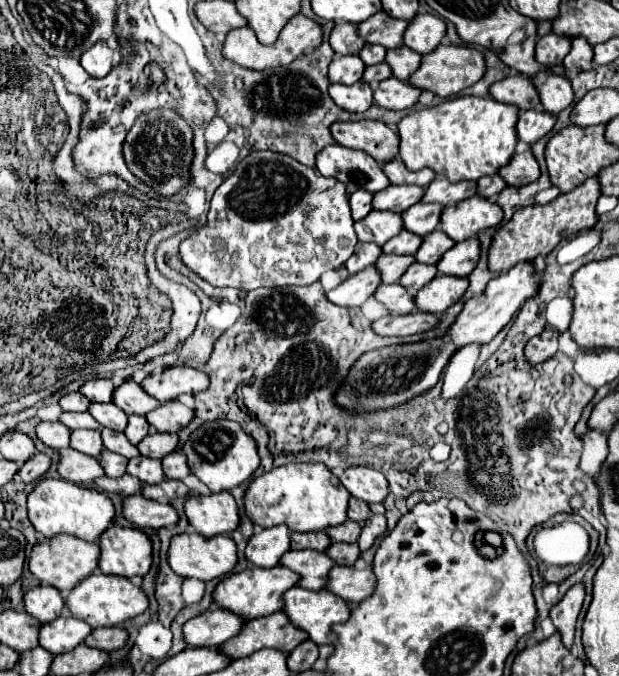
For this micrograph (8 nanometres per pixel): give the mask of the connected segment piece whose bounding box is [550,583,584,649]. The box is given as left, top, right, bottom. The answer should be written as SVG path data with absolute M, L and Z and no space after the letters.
M578 583L564 595L564 599L560 603L556 603L550 609L550 619L560 633L564 647L568 647L568 649L572 649L574 627L576 627L578 613L582 609L582 601L584 601L584 585Z

